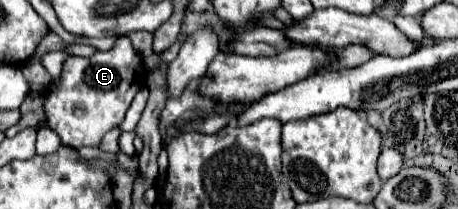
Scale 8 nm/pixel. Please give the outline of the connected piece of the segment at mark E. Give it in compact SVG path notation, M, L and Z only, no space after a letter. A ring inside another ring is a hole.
M118 37L114 47L92 57L68 55L60 73L58 87L44 97L46 125L62 139L66 147L98 147L106 131L120 125L134 95L144 87L142 59L136 55L128 37Z

